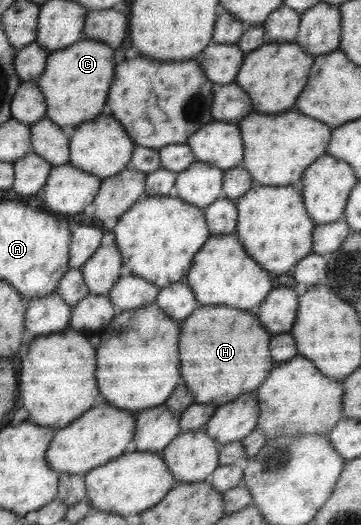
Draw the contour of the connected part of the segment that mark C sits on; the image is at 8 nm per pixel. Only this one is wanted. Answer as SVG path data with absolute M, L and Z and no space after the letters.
M80 40L67 48L50 53L45 70L36 82L45 97L45 118L61 128L78 127L105 112L107 92L115 76L113 56L113 48L95 40Z

